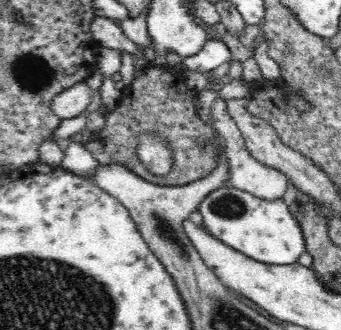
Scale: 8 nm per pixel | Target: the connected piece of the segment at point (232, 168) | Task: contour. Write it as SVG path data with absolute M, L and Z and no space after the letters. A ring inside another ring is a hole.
M219 98L215 99L215 102L213 105L211 105L210 117L213 128L217 134L222 136L222 139L225 143L224 151L228 164L228 179L226 180L225 184L221 185L221 187L237 188L267 201L281 199L288 188L287 177L275 169L271 169L265 165L262 165L249 153L237 123L233 122L233 118L229 116L229 111L226 107L226 101L223 101L223 99Z

